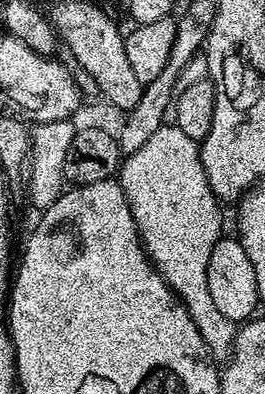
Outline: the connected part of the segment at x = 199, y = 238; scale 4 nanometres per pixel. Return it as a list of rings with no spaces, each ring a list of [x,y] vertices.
[[[173,126],[159,128],[140,150],[123,159],[120,183],[150,263],[182,301],[192,322],[196,322],[210,359],[229,360],[236,324],[220,314],[208,291],[208,258],[212,258],[212,246],[224,236],[223,205],[208,184],[208,174],[204,174],[199,141],[188,138],[184,130]]]

